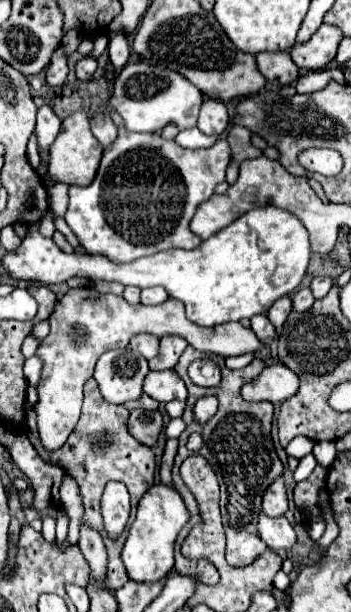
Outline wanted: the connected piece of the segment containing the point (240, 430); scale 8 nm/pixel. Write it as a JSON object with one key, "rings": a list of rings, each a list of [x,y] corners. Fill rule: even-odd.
{"rings":[[[186,348],[186,352],[182,354],[182,360],[178,362],[178,368],[174,368],[180,374],[180,378],[186,382],[188,406],[182,414],[182,420],[186,422],[186,430],[178,438],[180,446],[178,446],[178,454],[176,454],[172,472],[176,472],[176,468],[180,468],[180,464],[186,460],[186,454],[188,454],[186,438],[192,432],[200,432],[204,436],[204,446],[202,446],[200,454],[206,460],[210,460],[216,476],[218,476],[218,482],[220,482],[220,492],[222,492],[220,508],[222,508],[222,522],[224,522],[226,540],[228,540],[226,558],[232,566],[246,566],[266,550],[266,544],[262,544],[262,540],[258,540],[258,532],[256,532],[258,512],[262,508],[260,506],[262,492],[270,486],[270,480],[276,480],[278,476],[282,476],[282,462],[280,462],[280,458],[274,450],[272,438],[270,438],[270,424],[272,424],[272,412],[274,412],[272,404],[270,402],[246,402],[240,396],[240,388],[262,372],[264,362],[252,360],[252,364],[248,364],[242,370],[228,370],[224,366],[224,358],[214,356],[214,358],[218,358],[222,382],[214,388],[202,388],[202,386],[196,386],[188,378],[188,366],[196,358],[212,358],[212,356],[206,352],[198,352],[194,348]],[[204,396],[218,398],[218,412],[206,424],[198,424],[194,420],[194,404],[198,398],[204,398]]]}

